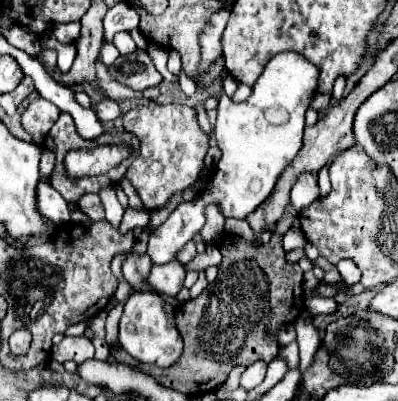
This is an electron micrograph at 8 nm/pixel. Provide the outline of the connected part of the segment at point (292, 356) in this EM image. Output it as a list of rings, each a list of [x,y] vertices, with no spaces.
[[[293,341],[283,348],[280,348],[278,354],[284,359],[287,359],[288,367],[290,369],[294,369],[299,366],[299,348],[296,341]]]

